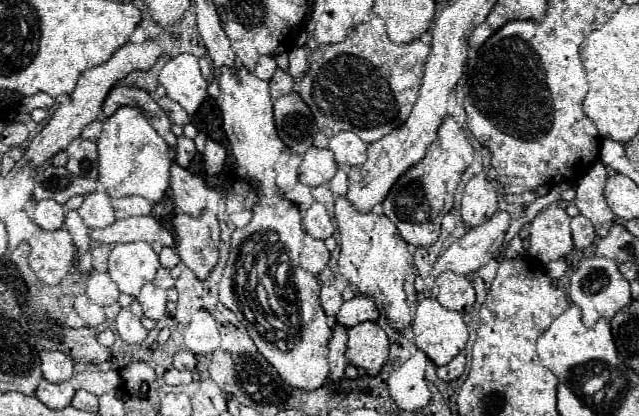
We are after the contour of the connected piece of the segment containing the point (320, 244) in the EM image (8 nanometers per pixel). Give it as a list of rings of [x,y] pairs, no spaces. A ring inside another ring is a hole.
[[[311,236],[305,238],[303,252],[301,252],[301,266],[305,270],[309,270],[311,274],[323,272],[329,264],[329,258],[331,258],[331,252],[329,252],[329,248],[325,246],[323,240],[317,240],[317,238],[311,238]]]

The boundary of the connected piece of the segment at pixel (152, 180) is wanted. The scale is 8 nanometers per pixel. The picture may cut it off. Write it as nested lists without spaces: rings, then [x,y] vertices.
[[[129,106],[119,108],[111,118],[103,122],[103,132],[99,136],[99,184],[111,198],[123,198],[123,196],[143,196],[149,202],[157,202],[163,198],[165,190],[169,188],[171,180],[171,166],[173,166],[173,150],[167,146],[167,142],[151,128],[151,124],[145,120],[145,116]]]

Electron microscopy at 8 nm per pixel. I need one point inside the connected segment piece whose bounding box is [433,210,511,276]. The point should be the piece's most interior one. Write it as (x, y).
(479, 245)

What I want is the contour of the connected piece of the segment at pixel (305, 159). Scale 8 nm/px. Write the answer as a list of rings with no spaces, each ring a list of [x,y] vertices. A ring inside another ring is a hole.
[[[311,146],[303,156],[301,156],[301,166],[299,166],[299,180],[307,186],[323,186],[327,184],[339,164],[329,148],[317,148]]]

